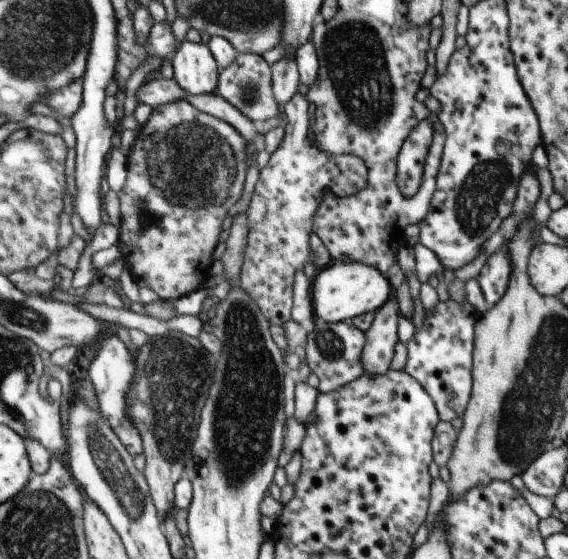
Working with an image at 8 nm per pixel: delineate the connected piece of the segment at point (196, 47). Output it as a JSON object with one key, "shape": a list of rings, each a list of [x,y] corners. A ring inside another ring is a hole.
{"shape":[[[183,40],[171,58],[174,80],[187,94],[215,94],[220,69],[208,44]]]}

